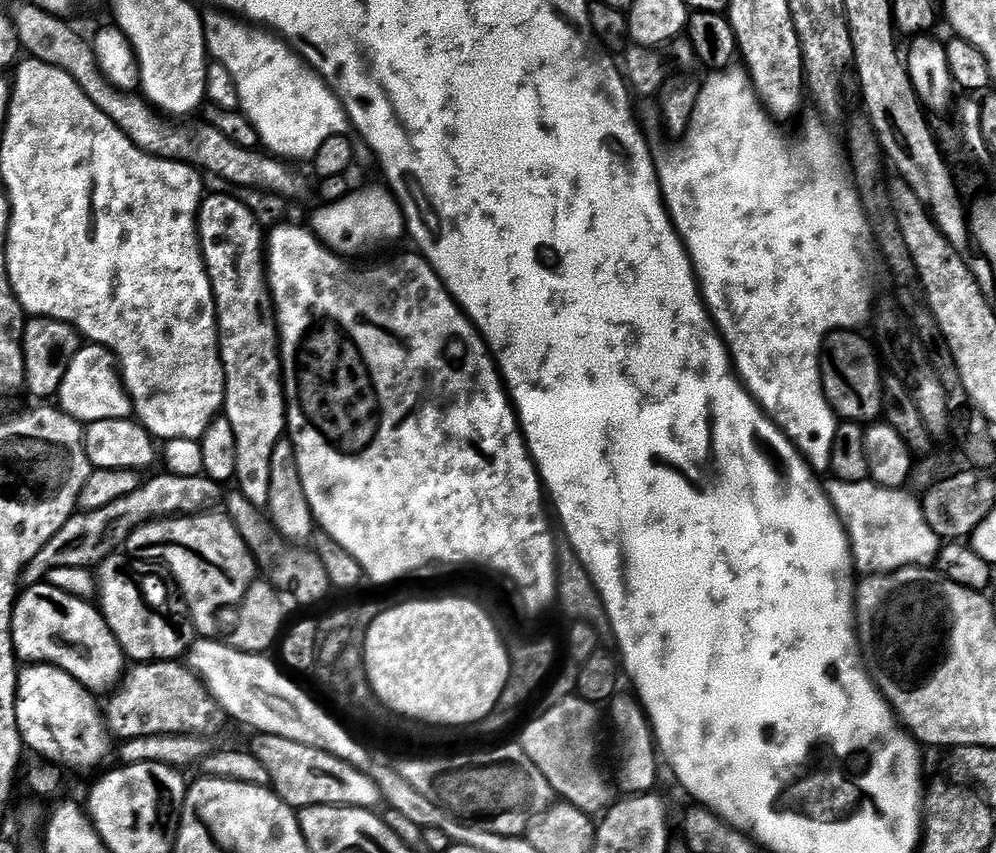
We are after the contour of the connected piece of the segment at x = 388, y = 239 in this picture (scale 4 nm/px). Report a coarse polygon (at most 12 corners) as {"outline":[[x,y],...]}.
{"outline":[[387,187],[360,188],[312,216],[345,258],[405,239]]}

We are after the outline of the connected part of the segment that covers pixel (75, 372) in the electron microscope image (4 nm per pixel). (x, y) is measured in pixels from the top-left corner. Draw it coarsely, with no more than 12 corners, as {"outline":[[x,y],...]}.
{"outline":[[88,342],[58,407],[85,426],[133,415],[116,356]]}

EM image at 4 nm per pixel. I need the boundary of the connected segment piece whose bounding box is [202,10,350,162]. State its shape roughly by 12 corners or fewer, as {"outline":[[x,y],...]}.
{"outline":[[223,10],[209,57],[261,145],[308,162],[349,131],[333,88],[285,41]]}

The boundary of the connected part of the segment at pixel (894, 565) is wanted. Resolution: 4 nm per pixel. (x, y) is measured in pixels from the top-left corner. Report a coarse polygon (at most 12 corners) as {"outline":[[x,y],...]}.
{"outline":[[824,484],[861,577],[932,568],[942,541],[908,490]]}

